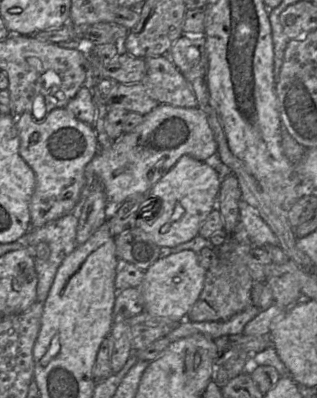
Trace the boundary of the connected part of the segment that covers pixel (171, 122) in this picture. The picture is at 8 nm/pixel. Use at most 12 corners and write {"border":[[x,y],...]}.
{"border":[[158,104],[86,167],[120,205],[217,143],[198,107]]}

